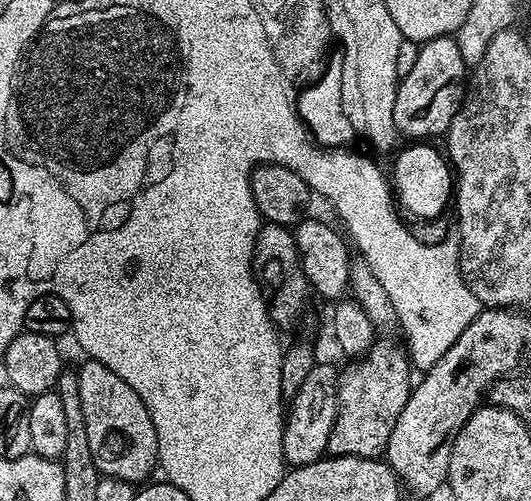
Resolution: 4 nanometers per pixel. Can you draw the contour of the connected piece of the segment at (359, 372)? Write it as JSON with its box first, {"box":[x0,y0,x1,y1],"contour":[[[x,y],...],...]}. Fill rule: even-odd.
{"box":[328,339,411,458],"contour":[[[377,339],[364,357],[356,358],[346,369],[340,370],[337,378],[337,418],[331,431],[328,452],[334,457],[376,457],[380,458],[385,452],[391,439],[391,430],[395,428],[395,419],[399,419],[399,411],[409,398],[411,380],[411,362],[409,354],[393,339]]]}

